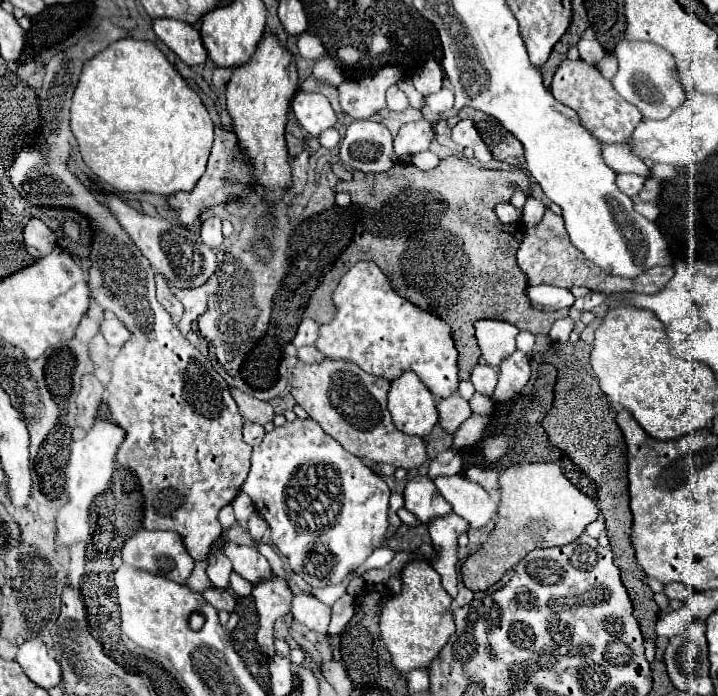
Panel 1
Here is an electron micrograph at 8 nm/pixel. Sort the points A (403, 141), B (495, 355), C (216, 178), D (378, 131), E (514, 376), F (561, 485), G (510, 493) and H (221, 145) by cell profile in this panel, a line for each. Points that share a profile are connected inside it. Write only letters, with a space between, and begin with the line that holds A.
A
B
C H
D
E
F G

